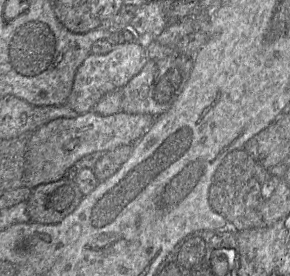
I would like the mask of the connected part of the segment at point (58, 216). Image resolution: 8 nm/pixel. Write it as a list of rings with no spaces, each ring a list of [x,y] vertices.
[[[62,177],[36,186],[27,200],[30,221],[57,224],[77,208],[83,197],[73,178]]]

